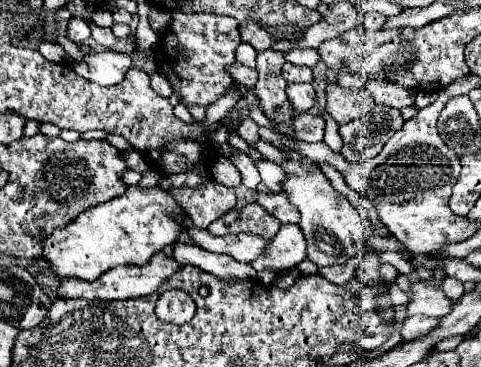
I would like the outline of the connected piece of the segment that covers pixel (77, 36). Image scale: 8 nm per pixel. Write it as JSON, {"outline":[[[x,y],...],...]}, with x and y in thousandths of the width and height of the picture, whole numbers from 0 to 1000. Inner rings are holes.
{"outline":[[[152,49],[152,54],[143,60],[143,104],[148,104],[156,120],[181,109],[185,98],[189,98],[189,76],[185,76],[185,65],[181,65],[173,49]]]}

